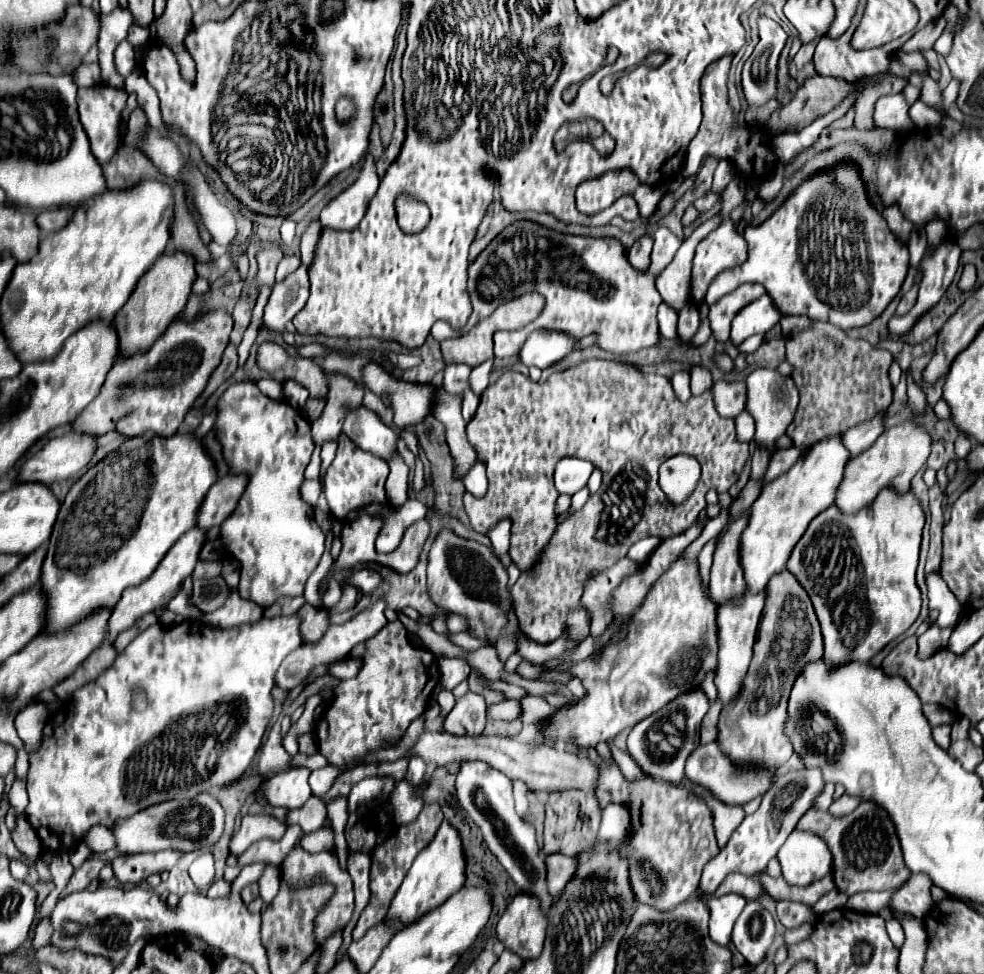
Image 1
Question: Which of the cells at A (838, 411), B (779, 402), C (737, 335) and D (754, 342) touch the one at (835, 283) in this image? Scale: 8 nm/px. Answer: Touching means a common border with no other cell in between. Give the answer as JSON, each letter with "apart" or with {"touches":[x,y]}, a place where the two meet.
{"A":{"touches":[830,323]},"B":"apart","C":{"touches":[774,303]},"D":"apart"}

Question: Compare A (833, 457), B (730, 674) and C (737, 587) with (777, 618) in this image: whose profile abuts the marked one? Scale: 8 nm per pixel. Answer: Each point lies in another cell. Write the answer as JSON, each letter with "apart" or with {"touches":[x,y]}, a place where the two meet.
{"A":{"touches":[772,576]},"B":{"touches":[752,653]},"C":"apart"}

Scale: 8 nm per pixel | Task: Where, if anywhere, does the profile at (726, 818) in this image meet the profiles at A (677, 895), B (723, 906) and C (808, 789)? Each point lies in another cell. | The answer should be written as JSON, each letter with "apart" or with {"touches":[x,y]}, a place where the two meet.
{"A":{"touches":[707,806]},"B":"apart","C":{"touches":[732,833]}}

